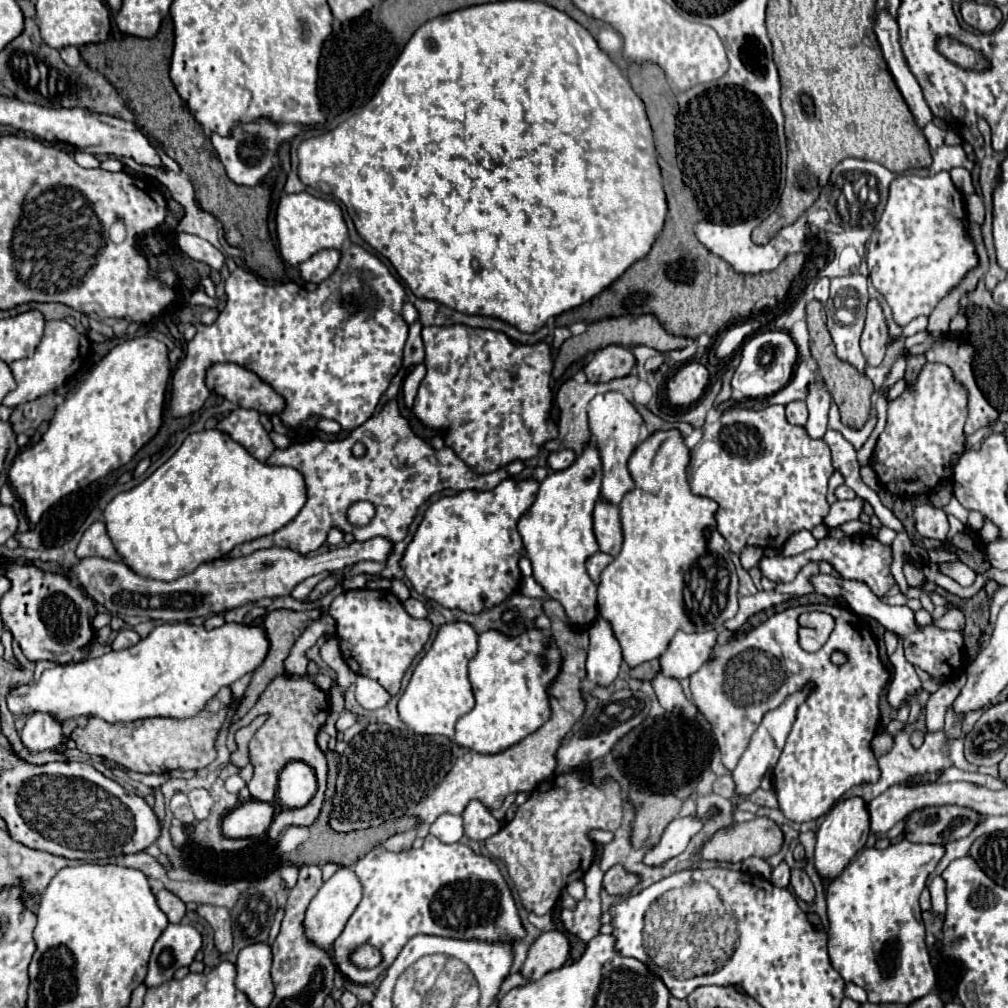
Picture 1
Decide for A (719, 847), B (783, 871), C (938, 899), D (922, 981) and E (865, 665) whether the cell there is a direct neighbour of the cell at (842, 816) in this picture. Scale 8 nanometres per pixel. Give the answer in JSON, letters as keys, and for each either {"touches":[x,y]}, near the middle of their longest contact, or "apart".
{"A":"apart","B":"apart","C":"apart","D":{"touches":[850,862]},"E":{"touches":[832,807]}}

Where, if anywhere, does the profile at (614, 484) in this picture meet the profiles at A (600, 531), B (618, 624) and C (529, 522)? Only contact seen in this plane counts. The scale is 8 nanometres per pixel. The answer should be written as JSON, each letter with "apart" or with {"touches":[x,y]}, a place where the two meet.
{"A":{"touches":[609,501]},"B":{"touches":[629,473]},"C":{"touches":[601,467]}}

